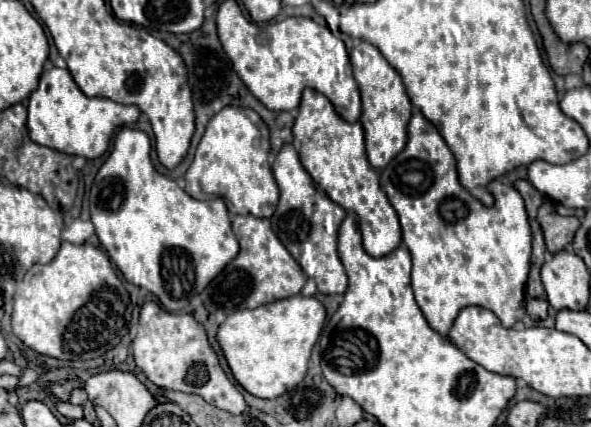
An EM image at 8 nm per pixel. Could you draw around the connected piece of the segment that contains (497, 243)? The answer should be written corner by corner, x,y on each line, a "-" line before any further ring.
415,111
409,121
409,141
405,149
381,171
381,187
399,215
403,245
413,257
411,285
417,305
437,333
445,337
457,319
457,313
469,305
479,305
493,311
505,327
513,327
525,317
525,283
531,265
533,233
523,197
515,187
501,183
501,191
491,207
485,207
461,183
457,191
455,157
435,125
427,121
421,111

